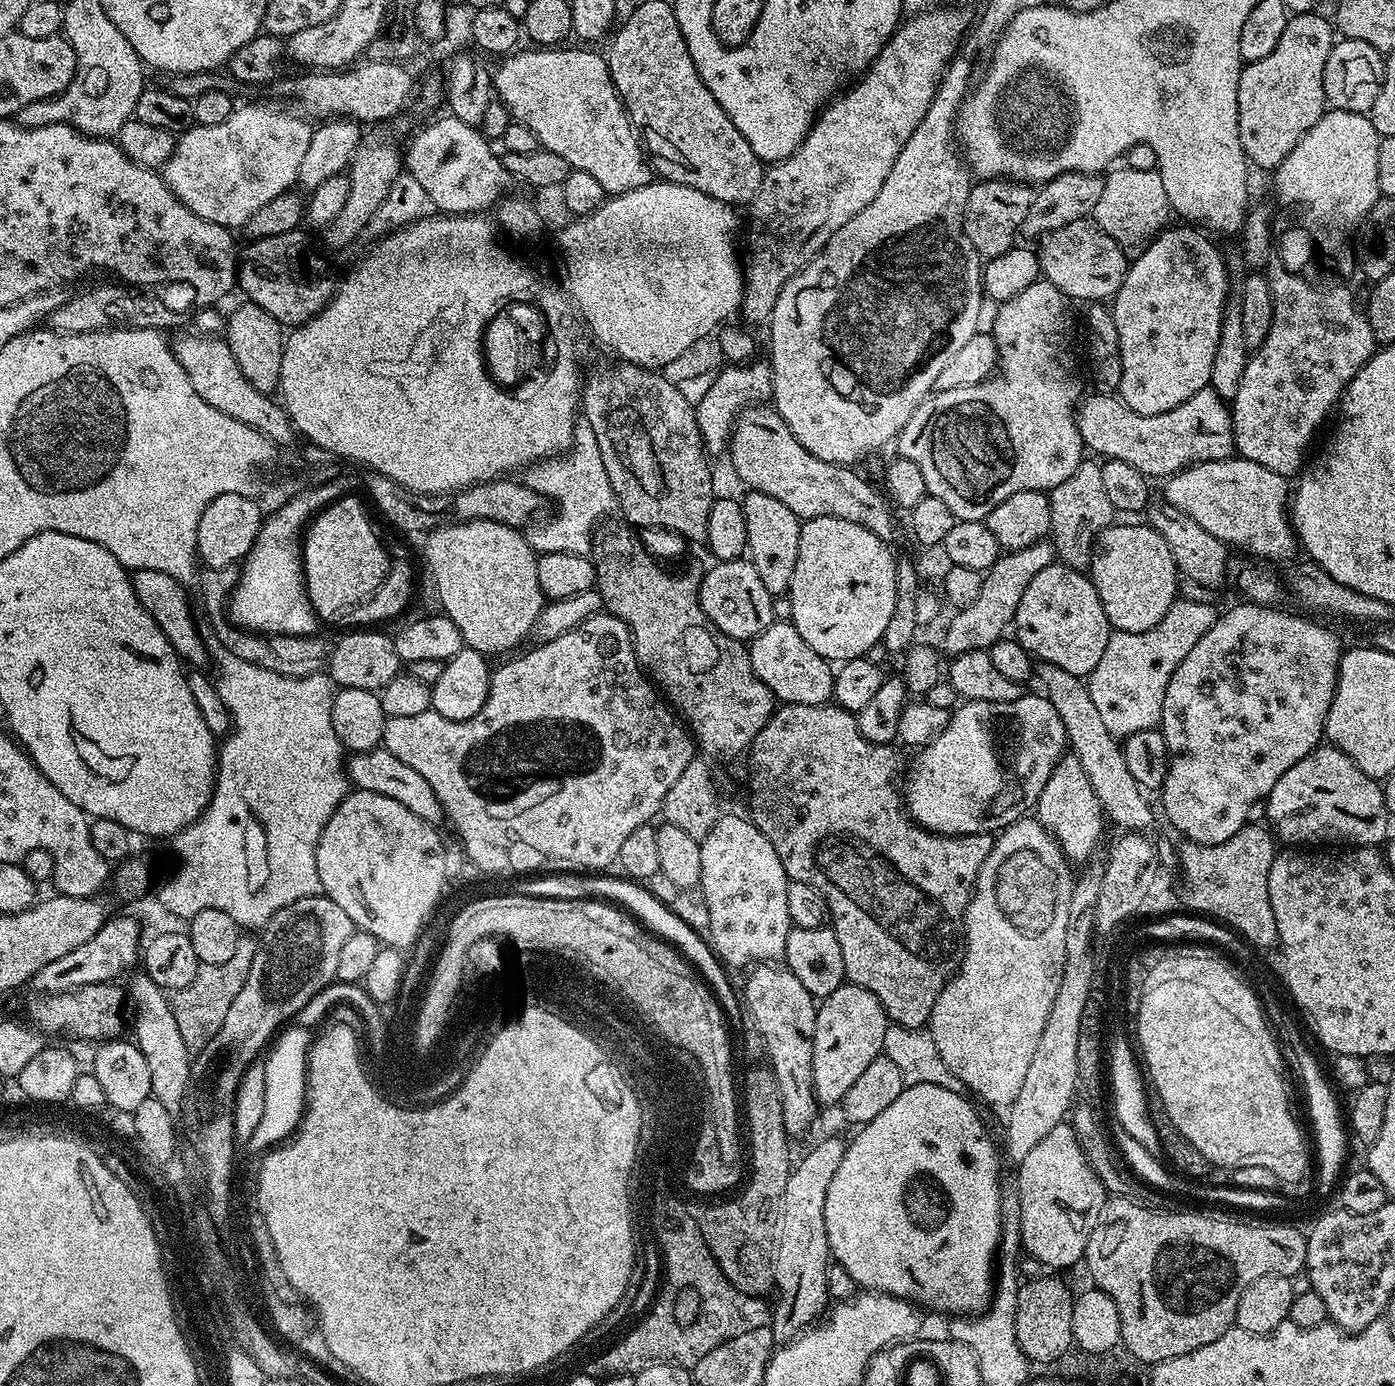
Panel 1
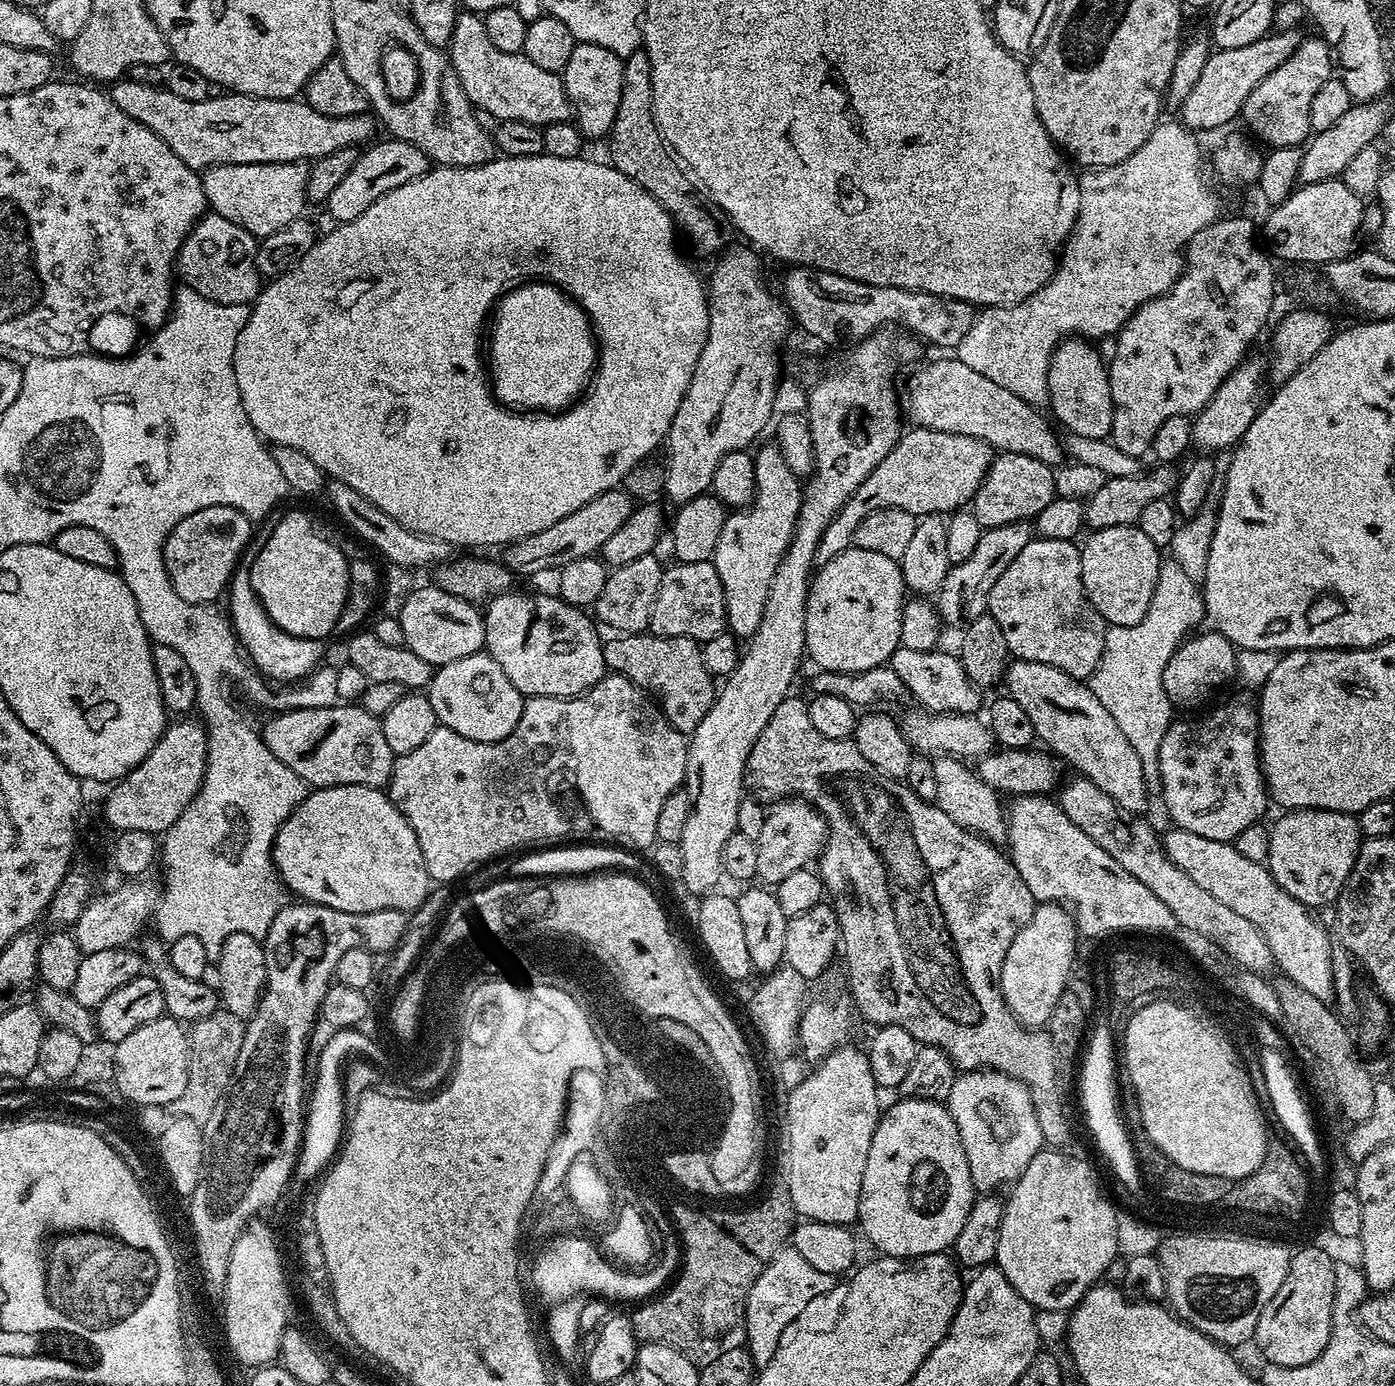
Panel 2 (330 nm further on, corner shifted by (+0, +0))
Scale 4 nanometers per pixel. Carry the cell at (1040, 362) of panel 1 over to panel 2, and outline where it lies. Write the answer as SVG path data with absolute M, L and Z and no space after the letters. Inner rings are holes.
M919 426L911 430L913 432L905 431L901 435L890 454L886 454L886 458L874 466L866 482L854 490L830 526L826 526L818 542L817 565L826 564L847 548L853 547L854 530L858 530L862 518L866 518L866 514L874 514L874 510L897 508L917 518L951 514L963 509L971 501L978 486L982 486L994 459L994 449L987 442L966 434L950 434Z

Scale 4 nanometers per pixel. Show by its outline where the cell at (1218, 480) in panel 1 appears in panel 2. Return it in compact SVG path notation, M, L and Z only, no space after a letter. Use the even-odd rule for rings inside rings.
M949 358L949 360L932 360L929 364L923 364L921 363L915 369L917 372L908 380L906 412L907 415L908 412L912 415L911 423L913 425L930 430L942 430L950 434L966 434L970 438L984 440L994 450L1026 454L1030 458L1038 458L1043 464L1056 466L1061 463L1061 437L1059 435L1056 437L1057 429L1050 423L1047 415L1044 417L1040 413L1039 407L1022 402L1022 398L1018 398L1018 394L1010 394L1010 390L998 386L998 382L990 382L990 378L977 374L971 366L966 366L966 362L961 360Z

